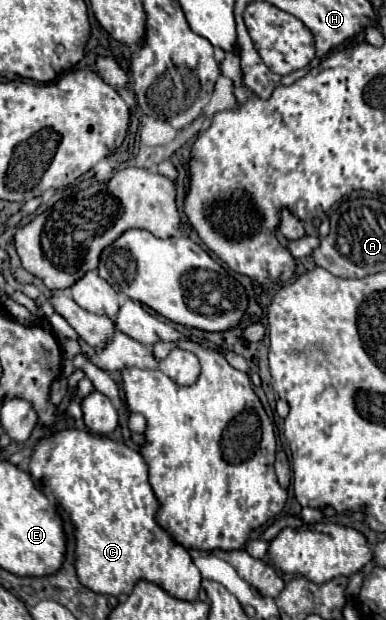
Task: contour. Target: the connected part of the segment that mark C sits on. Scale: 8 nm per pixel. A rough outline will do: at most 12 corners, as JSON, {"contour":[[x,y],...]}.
{"contour":[[49,433],[29,473],[69,513],[81,585],[183,601],[201,573],[137,449]]}

